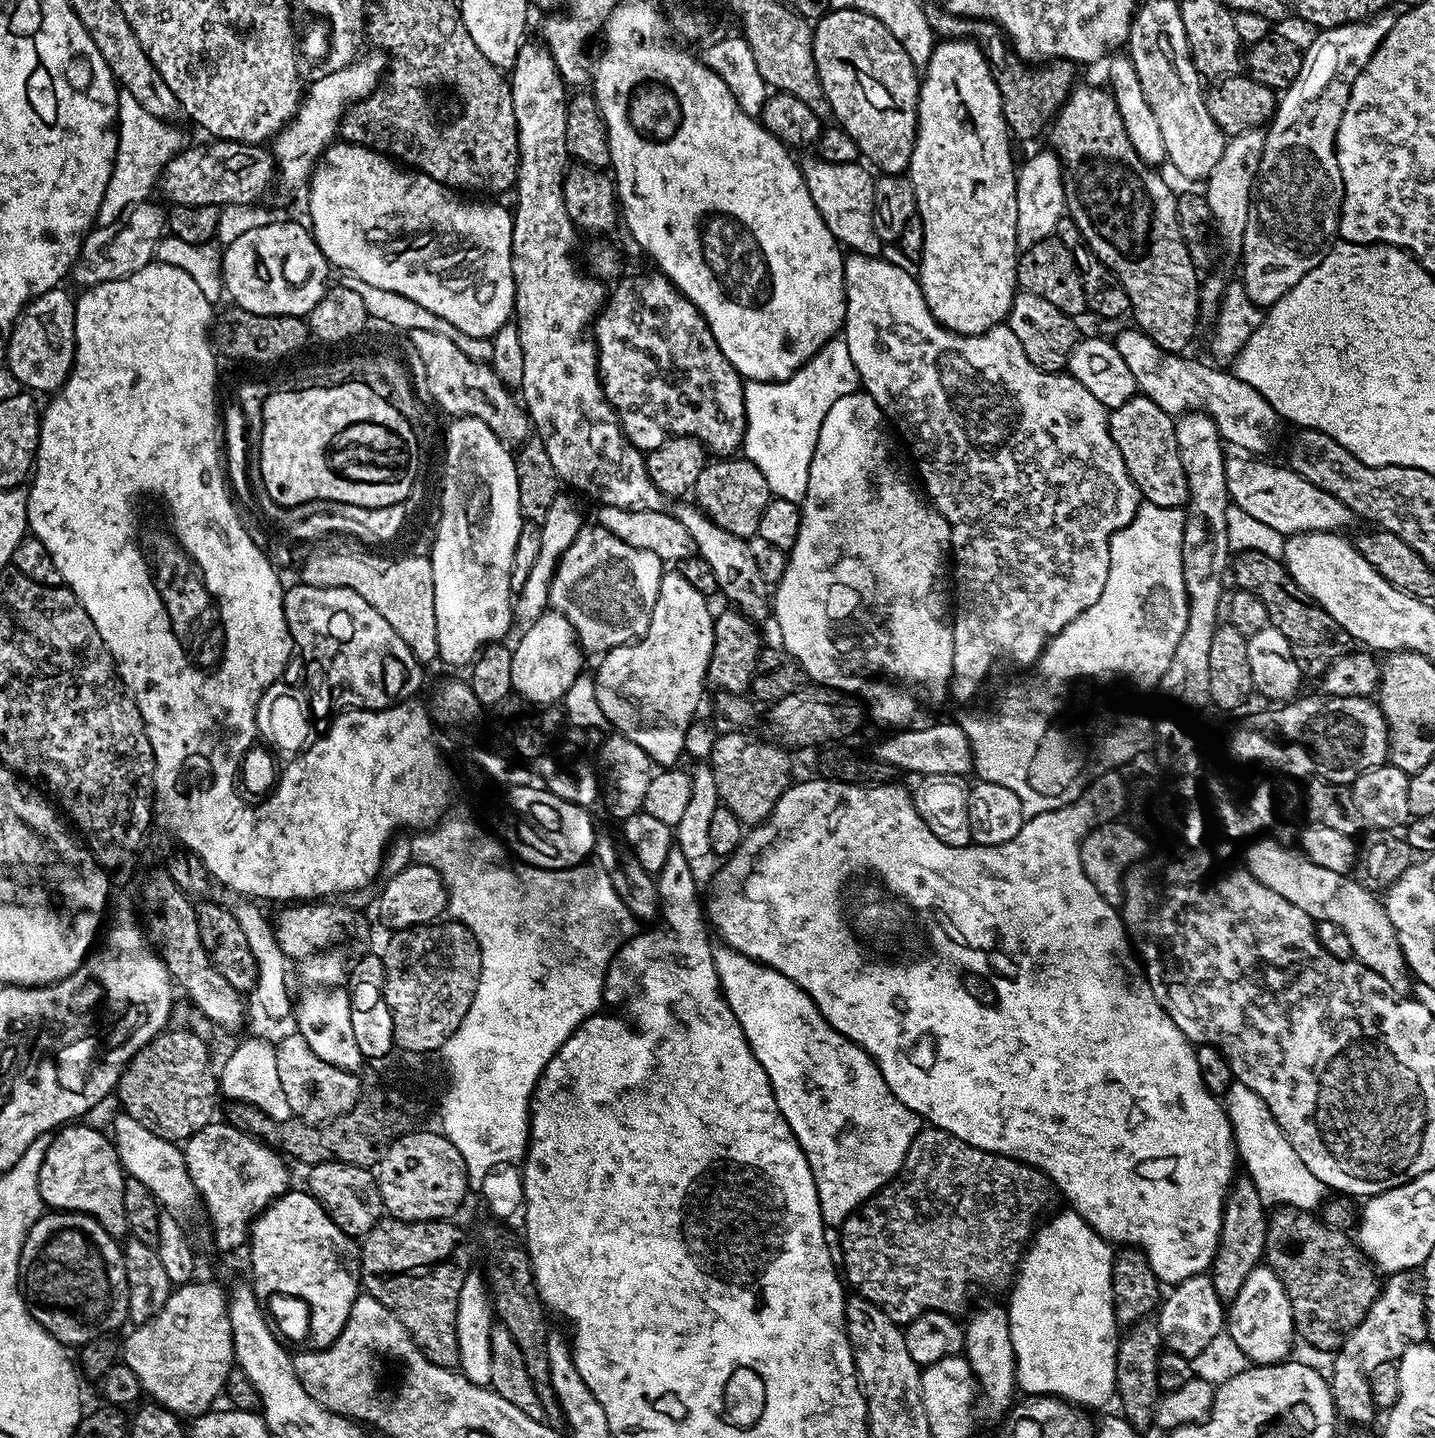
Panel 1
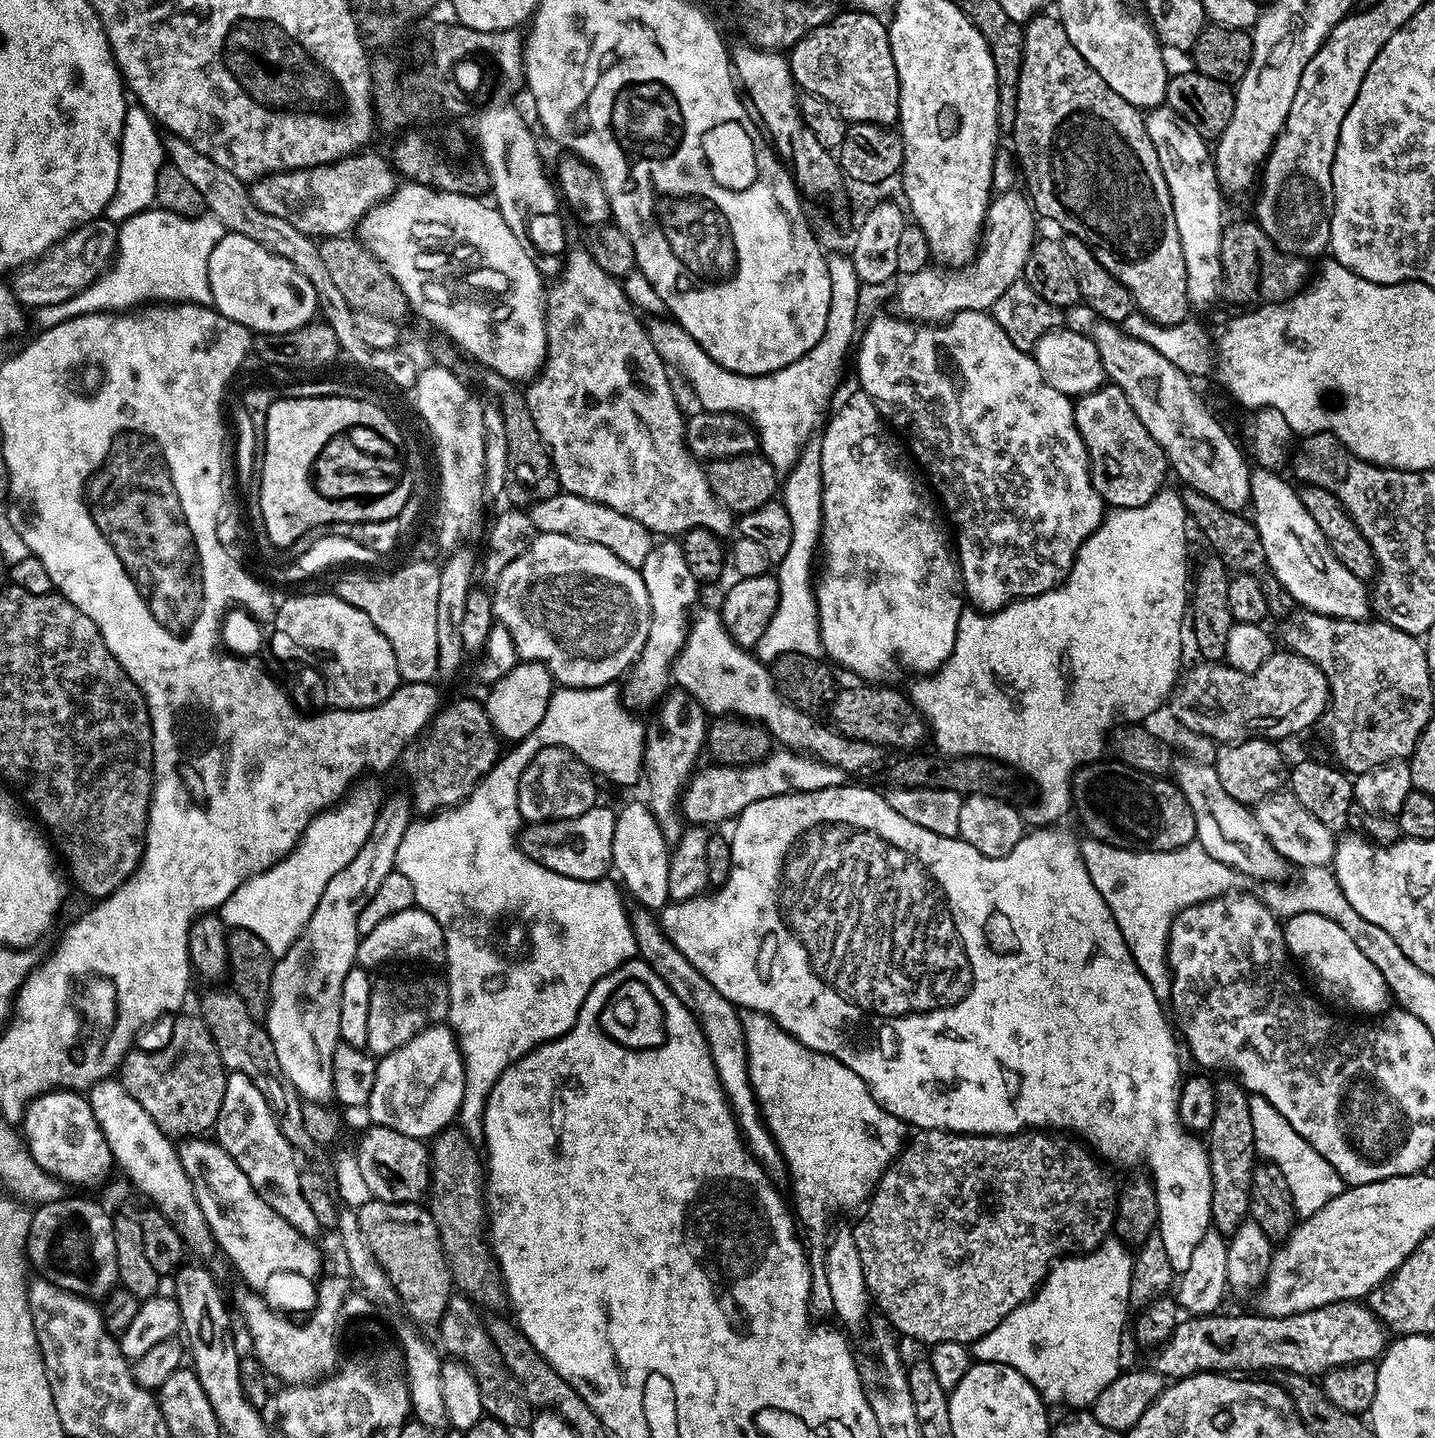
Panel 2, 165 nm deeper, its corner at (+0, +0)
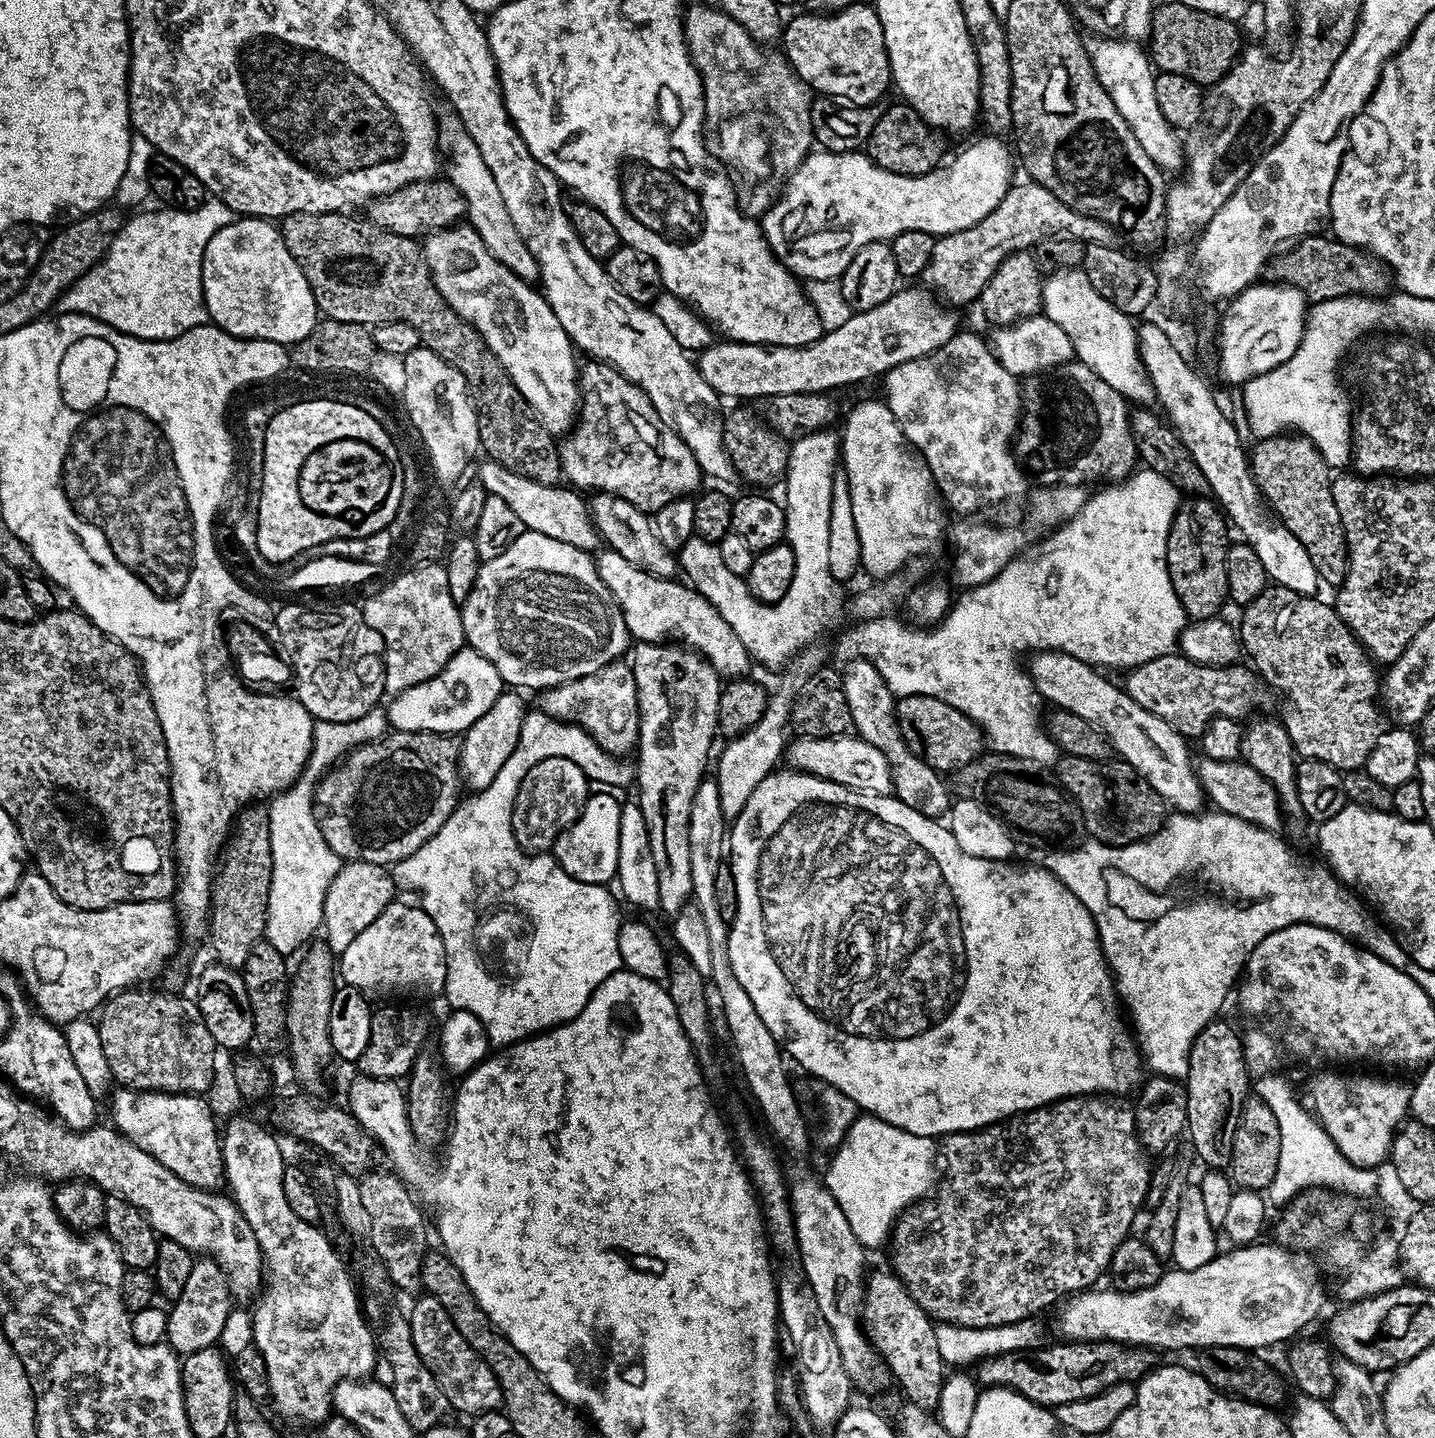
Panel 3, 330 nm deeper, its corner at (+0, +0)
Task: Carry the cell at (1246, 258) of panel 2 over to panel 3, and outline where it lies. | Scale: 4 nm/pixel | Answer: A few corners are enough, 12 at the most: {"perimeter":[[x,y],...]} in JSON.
{"perimeter":[[1324,234],[1271,257],[1275,283],[1317,304],[1383,297],[1387,267]]}

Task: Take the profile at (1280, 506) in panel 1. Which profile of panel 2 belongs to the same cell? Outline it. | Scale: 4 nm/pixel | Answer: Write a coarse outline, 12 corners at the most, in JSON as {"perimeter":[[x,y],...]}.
{"perimeter":[[1096,322],[1105,377],[1171,471],[1243,513],[1250,464],[1193,381]]}

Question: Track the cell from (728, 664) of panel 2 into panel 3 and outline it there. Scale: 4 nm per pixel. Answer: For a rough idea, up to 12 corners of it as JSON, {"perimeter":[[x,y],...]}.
{"perimeter":[[597,551],[633,641],[675,638],[721,678],[754,664],[705,596]]}

